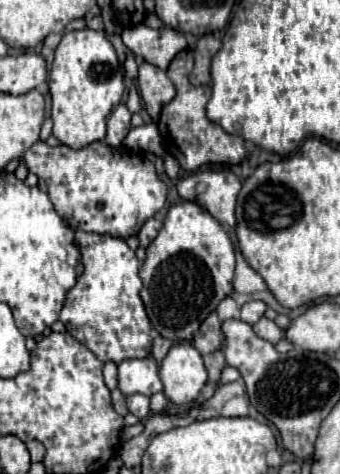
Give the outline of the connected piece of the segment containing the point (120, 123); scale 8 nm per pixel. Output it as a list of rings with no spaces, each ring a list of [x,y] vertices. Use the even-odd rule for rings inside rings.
[[[122,103],[116,107],[116,111],[110,115],[108,119],[108,133],[106,133],[106,143],[110,147],[120,147],[122,141],[126,139],[128,131],[130,131],[130,117],[132,113],[128,111],[128,107]]]

